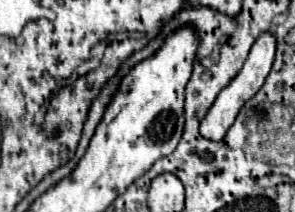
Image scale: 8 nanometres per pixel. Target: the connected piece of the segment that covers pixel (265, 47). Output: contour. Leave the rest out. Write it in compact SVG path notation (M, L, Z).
M264 32L254 44L252 44L252 50L248 54L248 60L244 64L244 68L236 74L236 78L218 94L218 98L214 100L212 108L208 110L208 114L204 116L204 120L200 122L200 134L208 140L222 140L228 132L228 128L234 124L240 108L262 88L266 76L270 74L270 68L274 64L274 54L276 54L276 38L270 34L270 32Z

